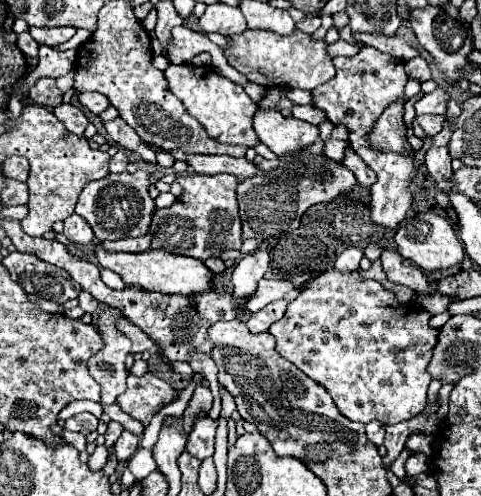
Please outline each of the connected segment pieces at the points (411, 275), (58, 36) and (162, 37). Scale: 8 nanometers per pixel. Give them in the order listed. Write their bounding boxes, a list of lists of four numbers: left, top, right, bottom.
[[382,249,432,293],[30,27,76,47],[154,1,184,47]]

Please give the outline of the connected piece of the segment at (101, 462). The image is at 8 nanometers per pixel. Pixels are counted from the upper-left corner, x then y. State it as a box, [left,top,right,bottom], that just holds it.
[88,445,108,471]

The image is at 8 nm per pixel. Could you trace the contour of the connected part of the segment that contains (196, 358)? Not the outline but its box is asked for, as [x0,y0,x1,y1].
[190,353,222,419]

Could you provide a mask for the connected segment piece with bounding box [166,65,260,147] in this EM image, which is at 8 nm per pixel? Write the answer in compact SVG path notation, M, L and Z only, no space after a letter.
M170 65L168 69L170 91L184 103L188 113L196 117L208 135L218 143L232 143L232 145L246 145L256 147L260 143L258 135L252 129L252 115L258 105L244 93L242 85L232 83L230 79L218 75L210 67L194 67L194 65Z

